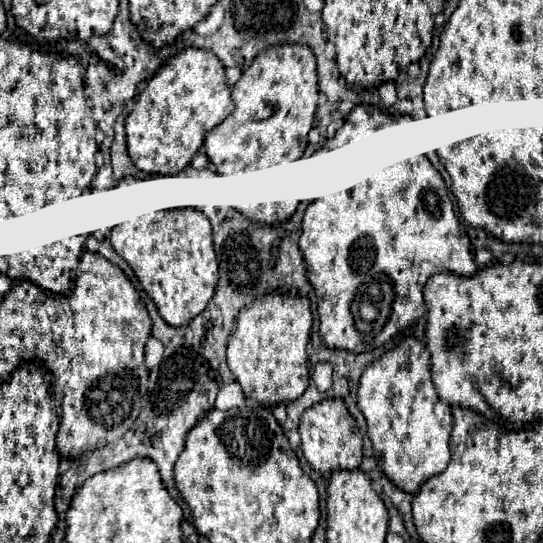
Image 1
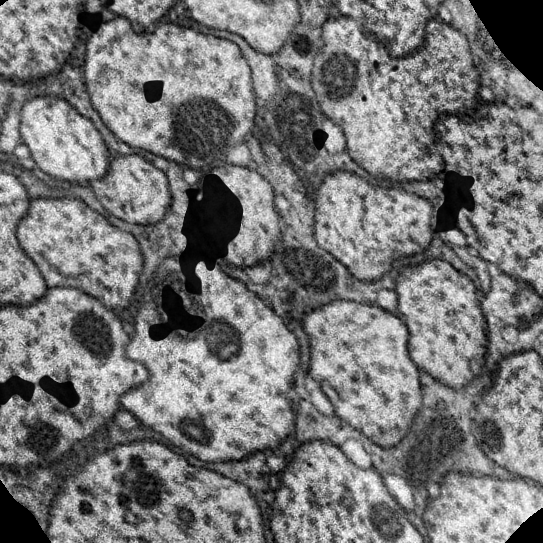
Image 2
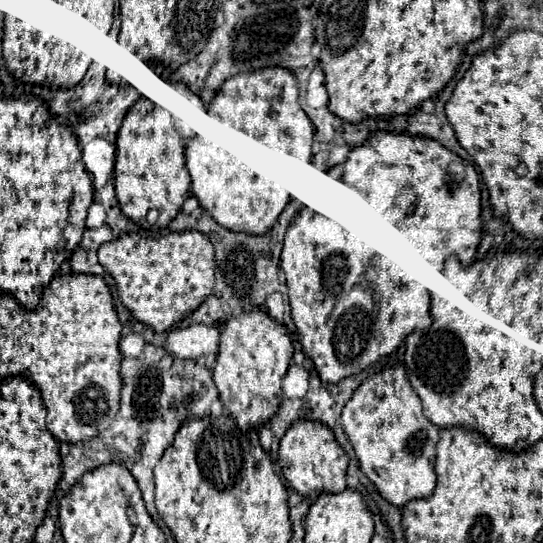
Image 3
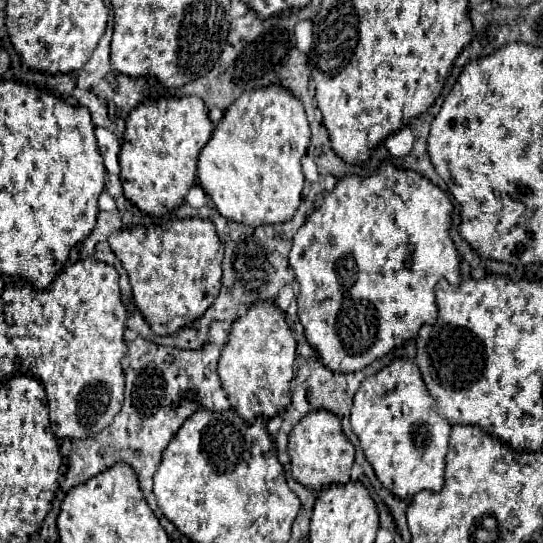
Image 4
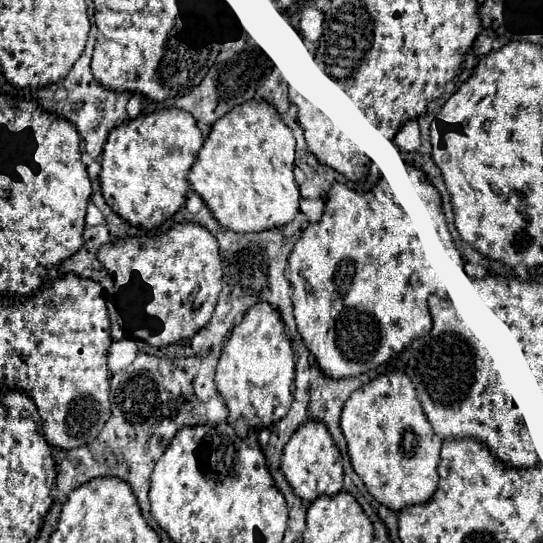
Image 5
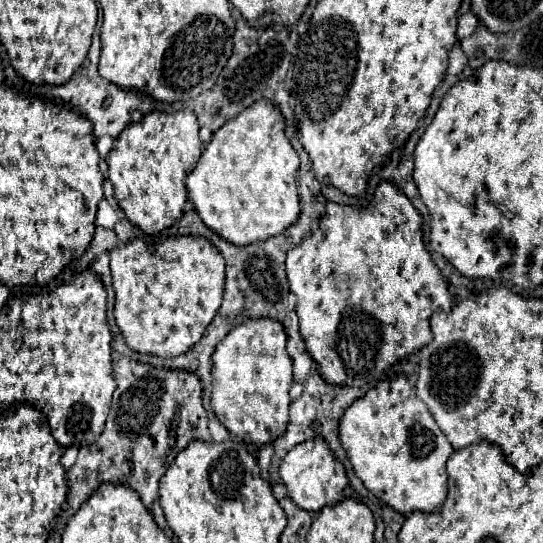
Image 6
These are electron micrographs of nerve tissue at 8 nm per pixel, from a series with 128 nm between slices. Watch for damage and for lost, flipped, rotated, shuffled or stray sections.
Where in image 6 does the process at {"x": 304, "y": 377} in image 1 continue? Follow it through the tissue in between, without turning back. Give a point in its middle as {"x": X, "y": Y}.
{"x": 251, "y": 371}

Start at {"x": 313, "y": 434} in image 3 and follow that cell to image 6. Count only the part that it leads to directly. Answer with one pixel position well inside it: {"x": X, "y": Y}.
{"x": 315, "y": 479}

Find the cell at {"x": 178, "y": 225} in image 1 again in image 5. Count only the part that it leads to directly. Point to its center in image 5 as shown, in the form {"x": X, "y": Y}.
{"x": 169, "y": 282}

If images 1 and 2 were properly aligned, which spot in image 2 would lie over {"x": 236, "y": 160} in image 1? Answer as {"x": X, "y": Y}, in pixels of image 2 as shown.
{"x": 362, "y": 326}

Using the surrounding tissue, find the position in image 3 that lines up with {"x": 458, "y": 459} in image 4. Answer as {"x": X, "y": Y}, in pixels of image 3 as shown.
{"x": 450, "y": 469}

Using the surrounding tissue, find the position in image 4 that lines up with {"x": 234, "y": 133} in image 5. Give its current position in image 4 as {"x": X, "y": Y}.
{"x": 240, "y": 128}

